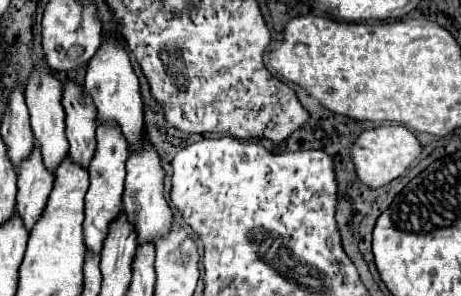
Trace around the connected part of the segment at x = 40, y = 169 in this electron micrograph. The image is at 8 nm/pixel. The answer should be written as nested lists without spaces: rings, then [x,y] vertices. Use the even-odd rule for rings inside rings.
[[[34,145],[34,153],[18,167],[18,193],[16,193],[16,211],[22,217],[26,229],[38,221],[46,207],[46,199],[52,191],[54,175],[42,165],[42,153]]]

